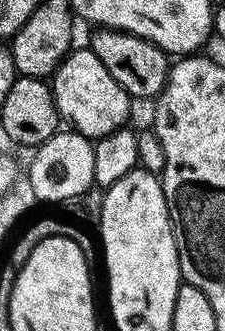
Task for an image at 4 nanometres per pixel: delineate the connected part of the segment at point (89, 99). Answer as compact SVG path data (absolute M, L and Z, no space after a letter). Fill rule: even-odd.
M72 49L71 53L67 55L66 60L55 69L49 85L60 119L62 119L70 129L74 130L76 134L83 134L87 138L98 140L108 138L113 132L124 129L124 127L128 125L127 117L131 114L133 99L127 94L125 88L109 74L108 69L105 68L104 64L101 64L101 60L97 58L91 49Z

